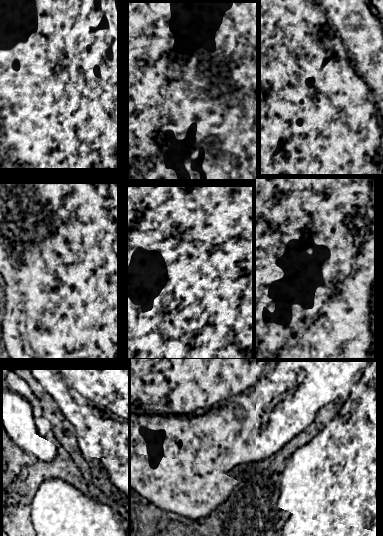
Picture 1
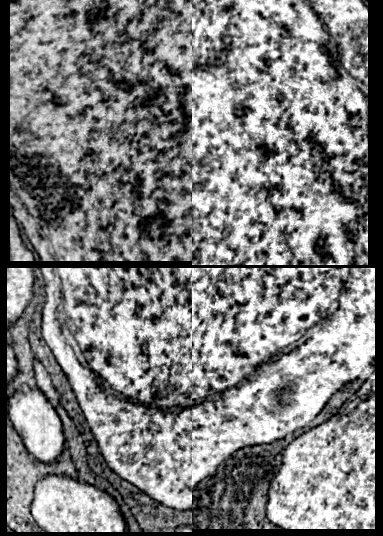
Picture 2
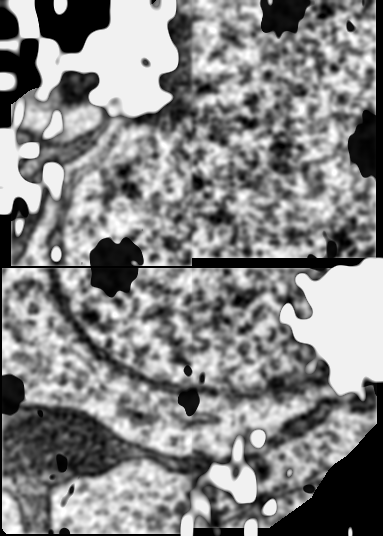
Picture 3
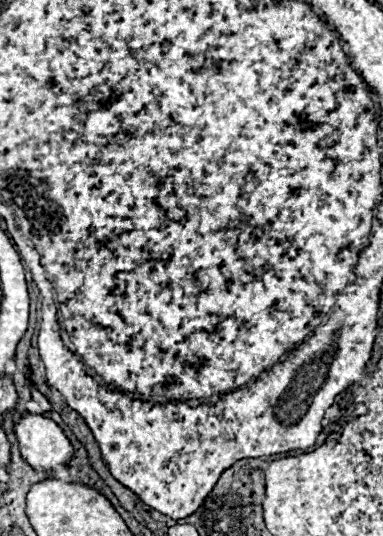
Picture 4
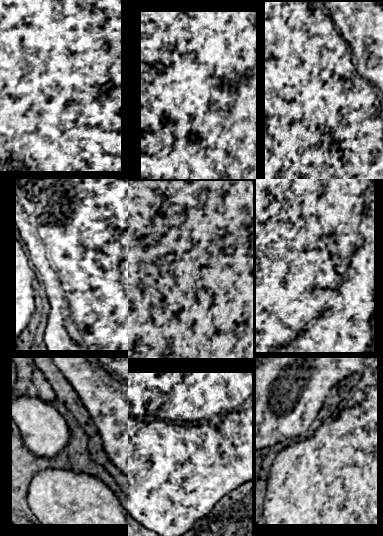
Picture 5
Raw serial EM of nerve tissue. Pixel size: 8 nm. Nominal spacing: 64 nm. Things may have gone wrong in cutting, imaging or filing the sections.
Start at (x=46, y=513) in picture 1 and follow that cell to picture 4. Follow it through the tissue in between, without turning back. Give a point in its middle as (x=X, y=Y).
(x=77, y=525)

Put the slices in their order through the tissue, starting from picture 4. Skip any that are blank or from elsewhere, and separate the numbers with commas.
4, 5, 2, 3, 1

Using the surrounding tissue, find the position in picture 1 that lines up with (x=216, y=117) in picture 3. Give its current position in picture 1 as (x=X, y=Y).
(x=87, y=154)

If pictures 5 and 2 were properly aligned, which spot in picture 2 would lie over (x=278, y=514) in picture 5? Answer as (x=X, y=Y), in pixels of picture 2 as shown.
(x=275, y=508)

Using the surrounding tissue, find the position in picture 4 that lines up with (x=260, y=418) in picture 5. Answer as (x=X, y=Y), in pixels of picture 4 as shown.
(x=265, y=428)

